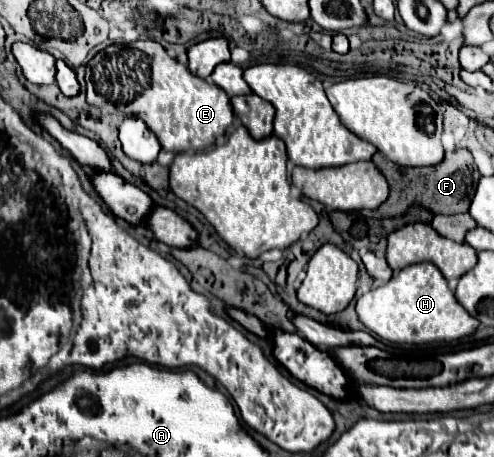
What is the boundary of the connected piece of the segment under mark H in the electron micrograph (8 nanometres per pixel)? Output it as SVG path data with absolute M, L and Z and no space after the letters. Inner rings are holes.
M432 263L410 265L394 273L388 283L370 289L356 301L356 313L368 331L390 343L454 341L472 335L478 327L478 319L456 301L454 291L448 289L446 279Z

